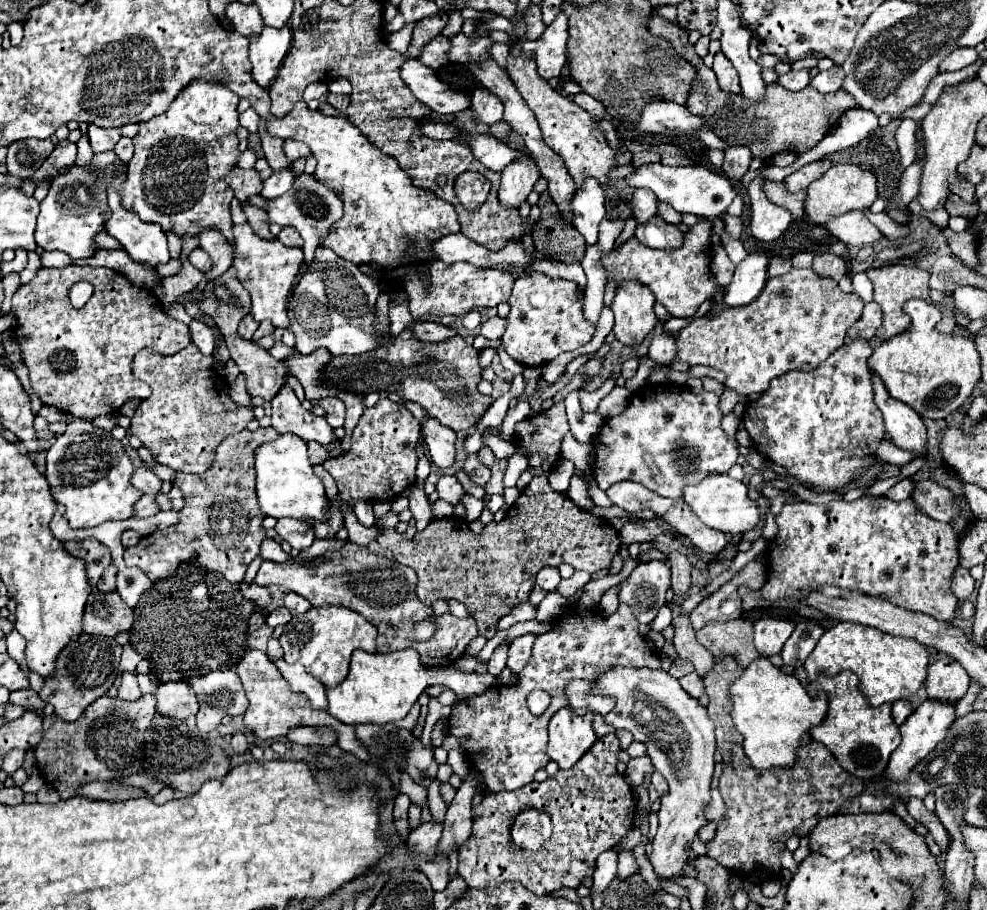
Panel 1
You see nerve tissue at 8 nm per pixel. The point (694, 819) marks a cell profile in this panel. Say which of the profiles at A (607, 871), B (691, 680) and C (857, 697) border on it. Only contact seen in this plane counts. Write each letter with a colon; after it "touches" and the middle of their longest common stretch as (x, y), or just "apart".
A: apart
B: touches (686, 690)
C: apart

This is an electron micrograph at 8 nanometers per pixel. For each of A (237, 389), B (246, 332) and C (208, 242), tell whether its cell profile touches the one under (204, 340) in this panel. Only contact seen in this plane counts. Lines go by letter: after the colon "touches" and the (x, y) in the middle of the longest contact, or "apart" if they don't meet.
A: apart
B: apart
C: apart

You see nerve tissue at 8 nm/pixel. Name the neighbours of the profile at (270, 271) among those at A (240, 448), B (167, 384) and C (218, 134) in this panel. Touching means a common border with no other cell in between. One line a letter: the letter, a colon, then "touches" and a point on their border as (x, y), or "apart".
A: apart
B: apart
C: touches (233, 236)

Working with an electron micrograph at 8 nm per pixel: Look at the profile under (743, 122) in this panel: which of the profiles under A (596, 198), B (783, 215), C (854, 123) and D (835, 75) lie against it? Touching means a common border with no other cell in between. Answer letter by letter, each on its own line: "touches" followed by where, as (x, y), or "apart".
A: apart
B: apart
C: touches (830, 130)
D: touches (824, 93)

